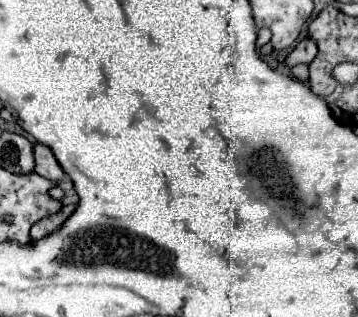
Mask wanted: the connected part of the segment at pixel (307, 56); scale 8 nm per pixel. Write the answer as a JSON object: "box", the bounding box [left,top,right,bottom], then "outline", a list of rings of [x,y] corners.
{"box":[285,40,317,68],"outline":[[[303,40],[303,42],[299,42],[297,48],[287,56],[285,64],[287,64],[287,68],[293,68],[293,66],[297,66],[297,64],[311,64],[315,56],[317,56],[317,46],[315,46],[315,42]]]}

